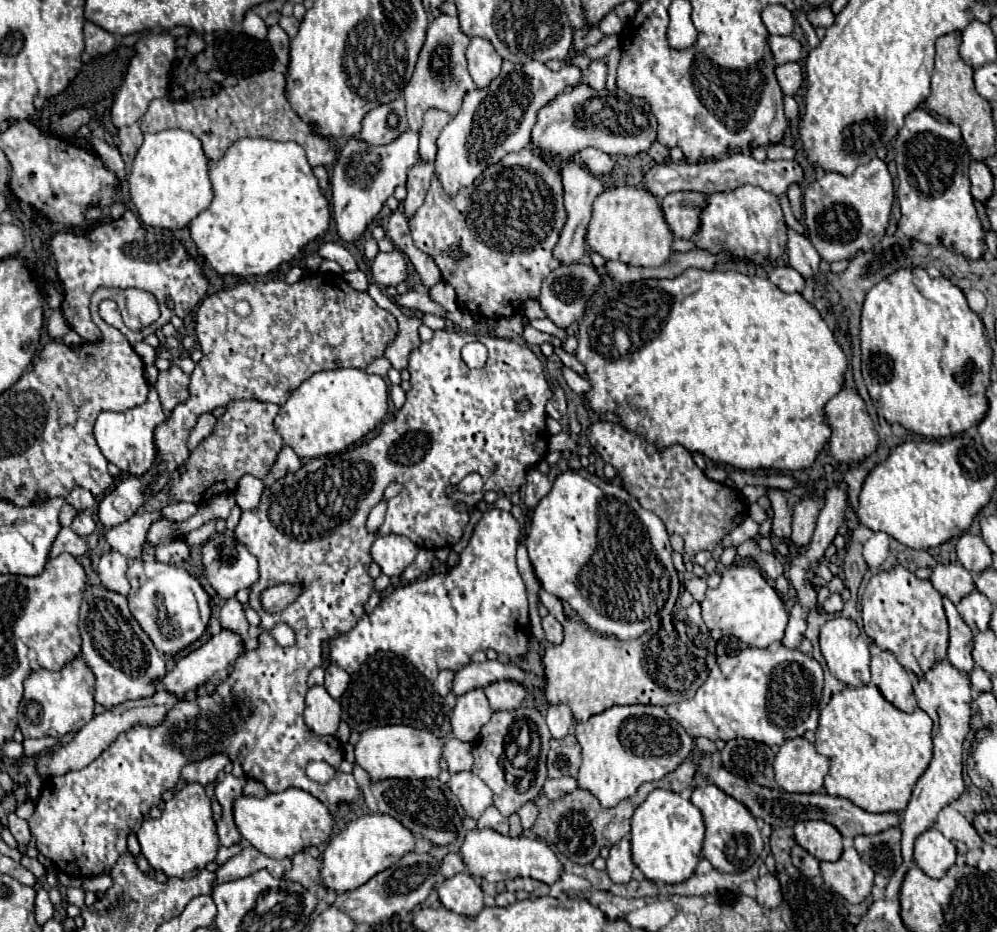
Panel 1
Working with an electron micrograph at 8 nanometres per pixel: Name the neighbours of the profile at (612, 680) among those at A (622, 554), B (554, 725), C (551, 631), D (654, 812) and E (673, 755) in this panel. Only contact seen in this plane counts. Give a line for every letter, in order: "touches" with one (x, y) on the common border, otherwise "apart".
A: touches (607, 634)
B: touches (569, 709)
C: touches (562, 629)
D: apart
E: touches (621, 704)

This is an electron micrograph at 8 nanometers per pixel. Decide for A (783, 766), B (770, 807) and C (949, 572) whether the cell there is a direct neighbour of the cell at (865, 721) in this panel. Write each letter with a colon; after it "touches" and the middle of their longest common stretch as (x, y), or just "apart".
A: touches (828, 760)
B: touches (858, 805)
C: apart

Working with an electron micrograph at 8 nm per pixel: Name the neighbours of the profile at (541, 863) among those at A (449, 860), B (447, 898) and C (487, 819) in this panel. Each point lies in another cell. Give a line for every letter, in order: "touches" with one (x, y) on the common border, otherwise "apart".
A: touches (462, 860)
B: touches (470, 875)
C: touches (494, 830)

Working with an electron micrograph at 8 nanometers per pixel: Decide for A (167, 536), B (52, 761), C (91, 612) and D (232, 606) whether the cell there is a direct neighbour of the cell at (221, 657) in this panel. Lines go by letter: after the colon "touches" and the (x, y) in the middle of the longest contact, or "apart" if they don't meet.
A: apart
B: touches (168, 692)
C: touches (159, 677)
D: touches (233, 632)

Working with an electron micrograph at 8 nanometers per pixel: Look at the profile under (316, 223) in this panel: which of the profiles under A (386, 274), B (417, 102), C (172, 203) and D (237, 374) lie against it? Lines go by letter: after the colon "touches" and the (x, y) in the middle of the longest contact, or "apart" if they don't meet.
A: apart
B: apart
C: touches (211, 200)
D: touches (252, 277)

